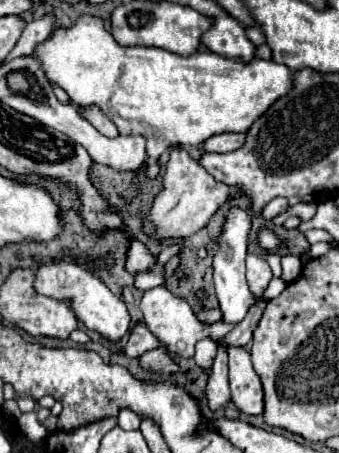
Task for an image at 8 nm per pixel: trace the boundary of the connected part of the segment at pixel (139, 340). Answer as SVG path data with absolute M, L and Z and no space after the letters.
M136 324L136 328L130 332L130 340L124 348L124 354L130 358L138 358L148 350L158 348L158 340L152 336L152 332L144 324Z

